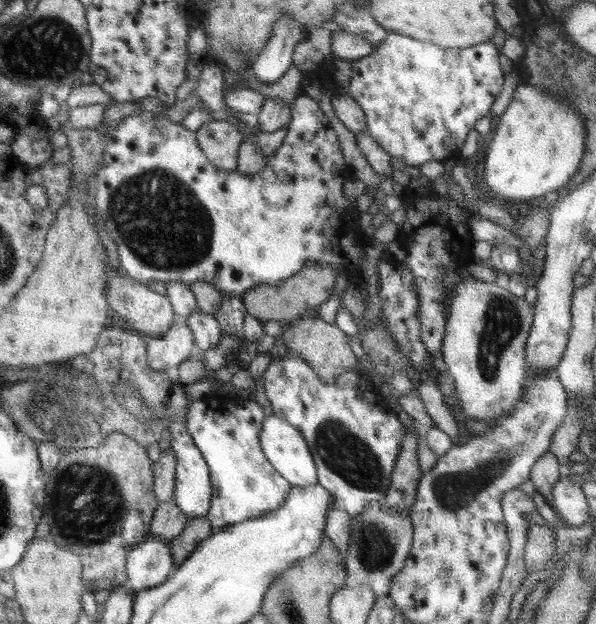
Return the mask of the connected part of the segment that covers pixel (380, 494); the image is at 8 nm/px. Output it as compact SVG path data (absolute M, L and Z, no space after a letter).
M291 355L283 361L271 361L261 377L273 415L301 431L317 468L318 483L333 494L339 511L344 511L351 518L358 517L371 503L383 501L401 449L401 439L405 435L404 425L399 422L397 413L389 406L389 401L377 389L375 382L361 369L347 370L335 381L323 382L311 367L301 365L299 360Z

